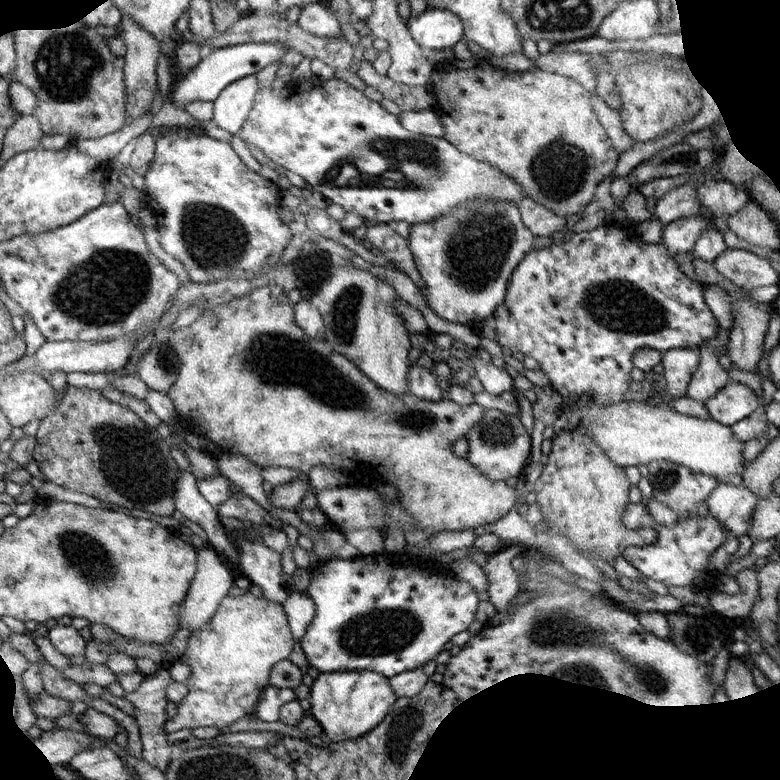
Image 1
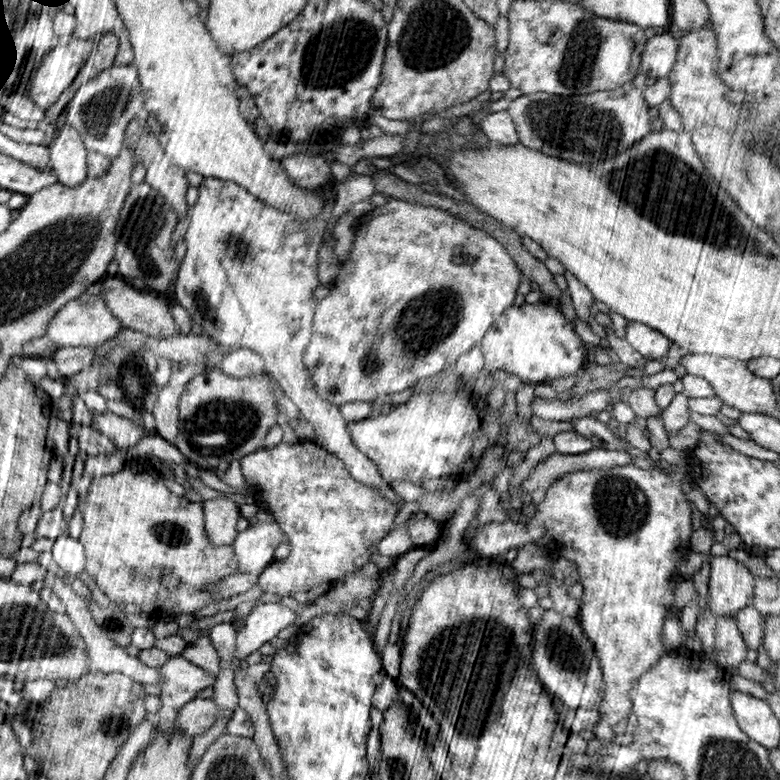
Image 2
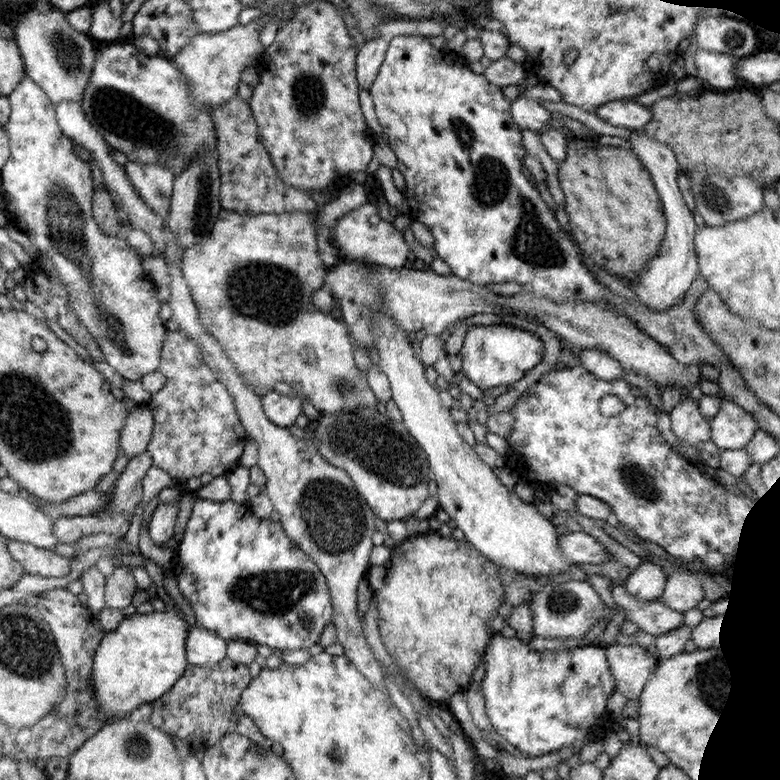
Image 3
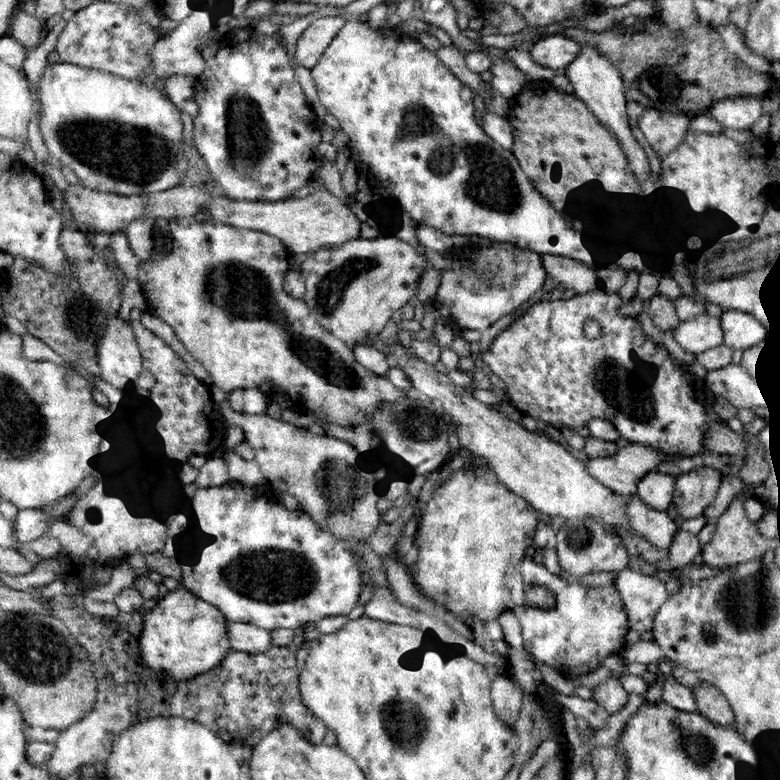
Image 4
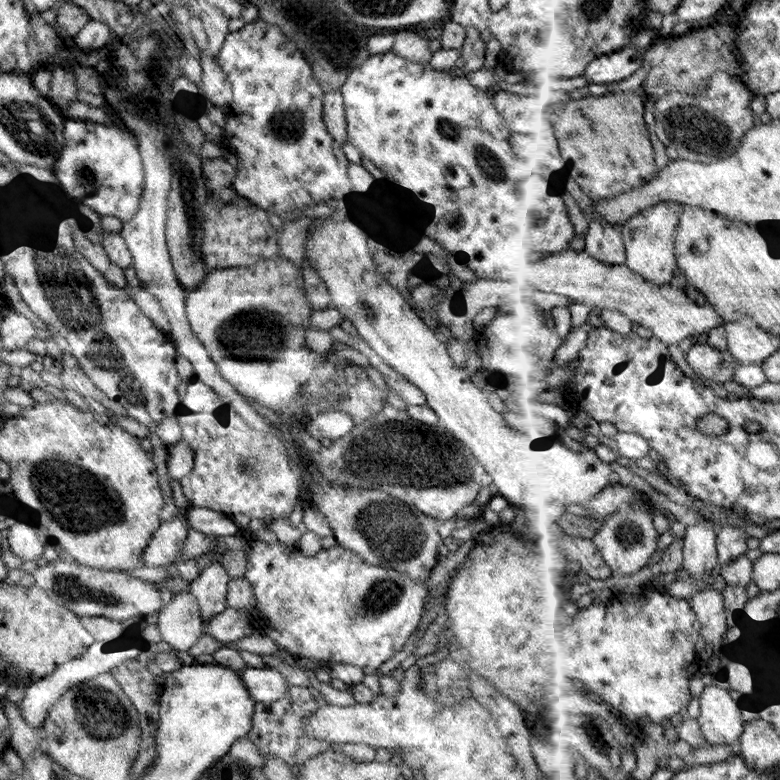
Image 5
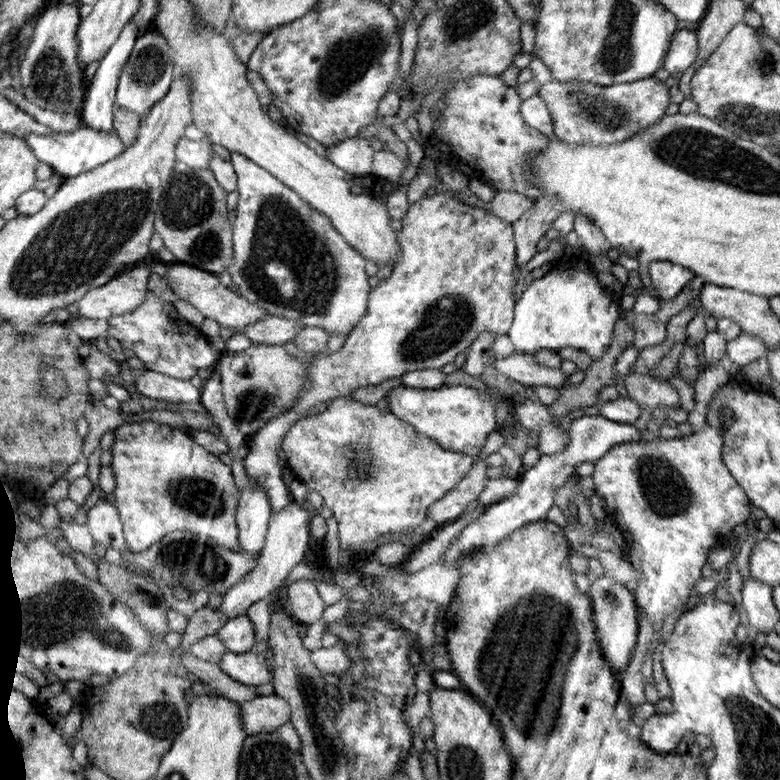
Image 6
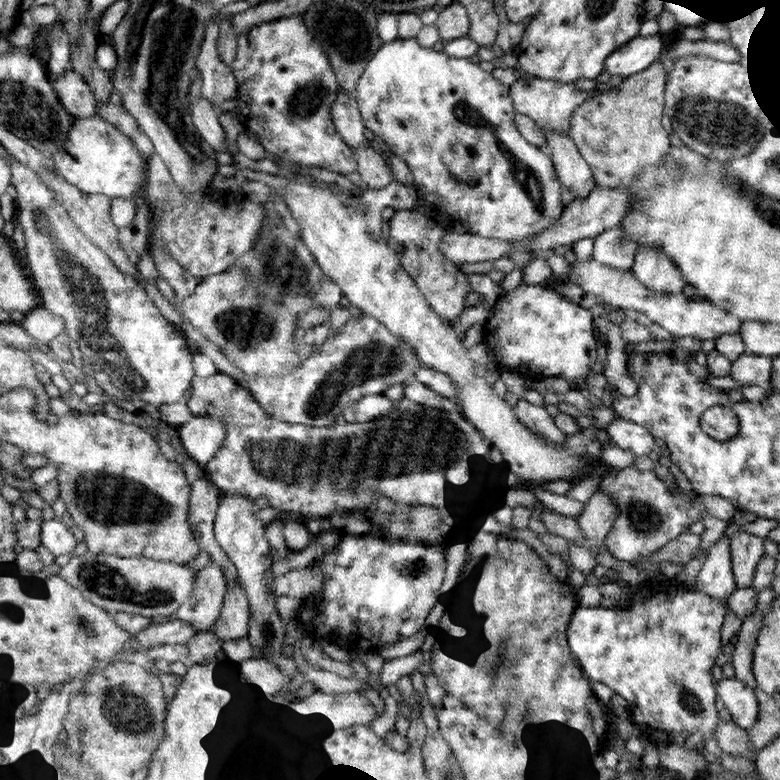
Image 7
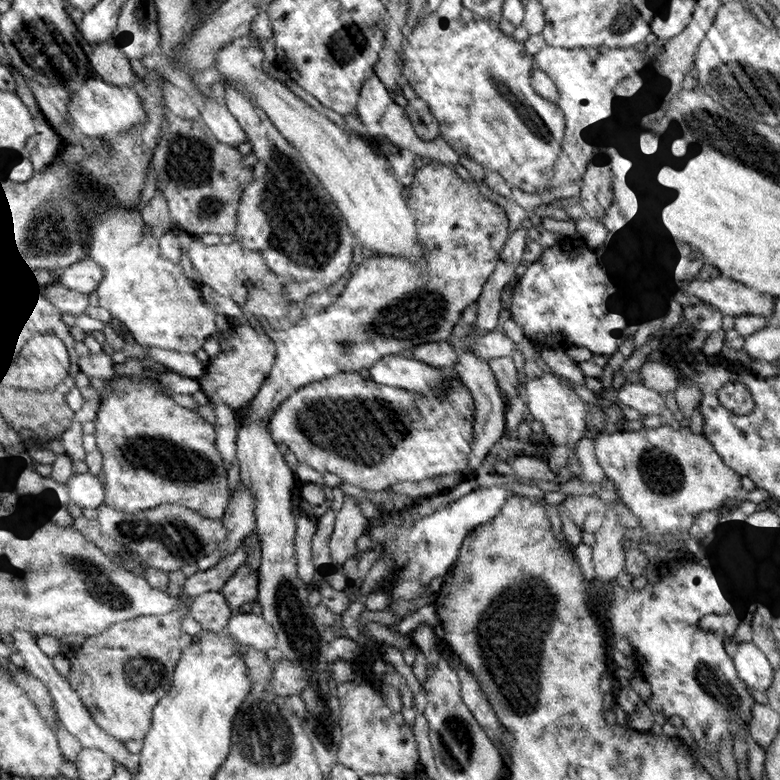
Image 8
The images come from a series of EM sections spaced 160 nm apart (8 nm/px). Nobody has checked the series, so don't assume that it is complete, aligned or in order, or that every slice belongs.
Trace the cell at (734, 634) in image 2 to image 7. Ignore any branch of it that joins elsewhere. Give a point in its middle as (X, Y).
(717, 580)

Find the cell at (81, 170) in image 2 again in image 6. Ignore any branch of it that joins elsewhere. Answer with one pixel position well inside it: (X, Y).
(100, 104)

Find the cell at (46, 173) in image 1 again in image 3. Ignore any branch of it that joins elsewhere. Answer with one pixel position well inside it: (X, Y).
(164, 17)

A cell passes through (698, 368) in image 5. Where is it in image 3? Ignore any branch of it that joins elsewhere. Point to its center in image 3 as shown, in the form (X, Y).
(689, 425)

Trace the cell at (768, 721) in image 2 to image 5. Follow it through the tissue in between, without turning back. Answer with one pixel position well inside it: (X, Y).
(720, 720)

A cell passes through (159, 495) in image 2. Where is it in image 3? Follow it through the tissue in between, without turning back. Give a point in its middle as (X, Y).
(53, 422)

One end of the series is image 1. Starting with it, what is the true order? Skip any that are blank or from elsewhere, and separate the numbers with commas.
1, 4, 3, 5, 7, 8, 6, 2

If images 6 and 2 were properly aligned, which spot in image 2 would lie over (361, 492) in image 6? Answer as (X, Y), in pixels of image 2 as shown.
(314, 523)

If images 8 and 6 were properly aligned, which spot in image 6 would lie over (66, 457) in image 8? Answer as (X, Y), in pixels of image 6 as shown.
(75, 486)

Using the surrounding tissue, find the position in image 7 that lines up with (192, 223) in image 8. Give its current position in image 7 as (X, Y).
(168, 270)

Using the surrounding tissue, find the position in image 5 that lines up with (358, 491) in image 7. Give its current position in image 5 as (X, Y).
(341, 505)

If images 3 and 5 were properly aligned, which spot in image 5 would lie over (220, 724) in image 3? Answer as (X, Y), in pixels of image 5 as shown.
(318, 752)

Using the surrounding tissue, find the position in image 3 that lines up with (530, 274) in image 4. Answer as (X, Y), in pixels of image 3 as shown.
(548, 331)

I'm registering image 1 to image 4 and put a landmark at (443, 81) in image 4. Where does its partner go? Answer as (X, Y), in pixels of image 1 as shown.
(359, 99)

